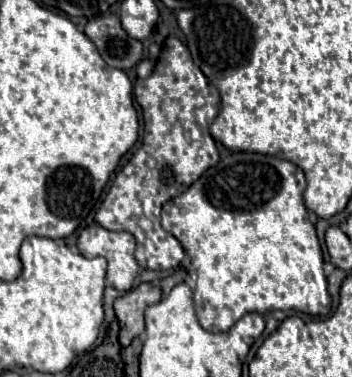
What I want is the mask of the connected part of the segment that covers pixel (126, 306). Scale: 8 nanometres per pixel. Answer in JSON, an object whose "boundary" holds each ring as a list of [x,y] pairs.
{"boundary":[[[142,283],[114,301],[114,311],[120,321],[120,345],[128,347],[134,337],[144,333],[144,309],[158,303],[162,297],[160,287]]]}

